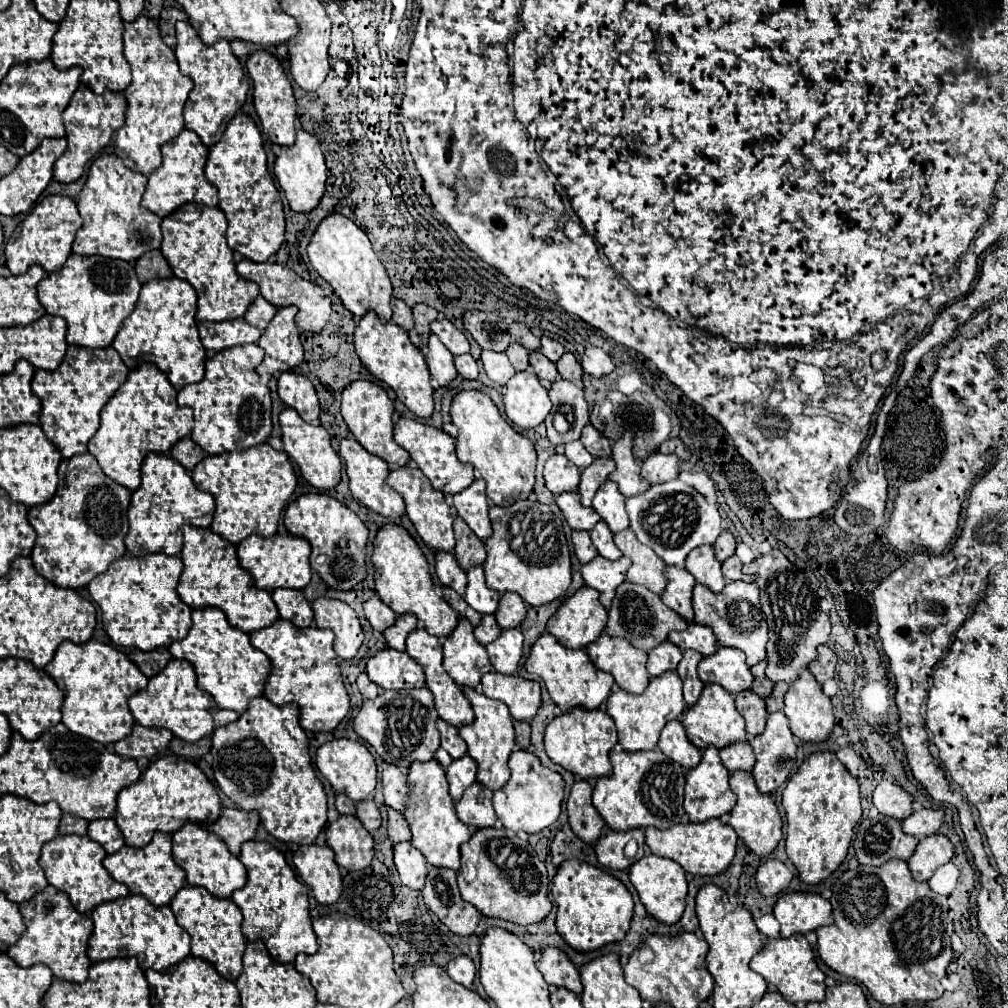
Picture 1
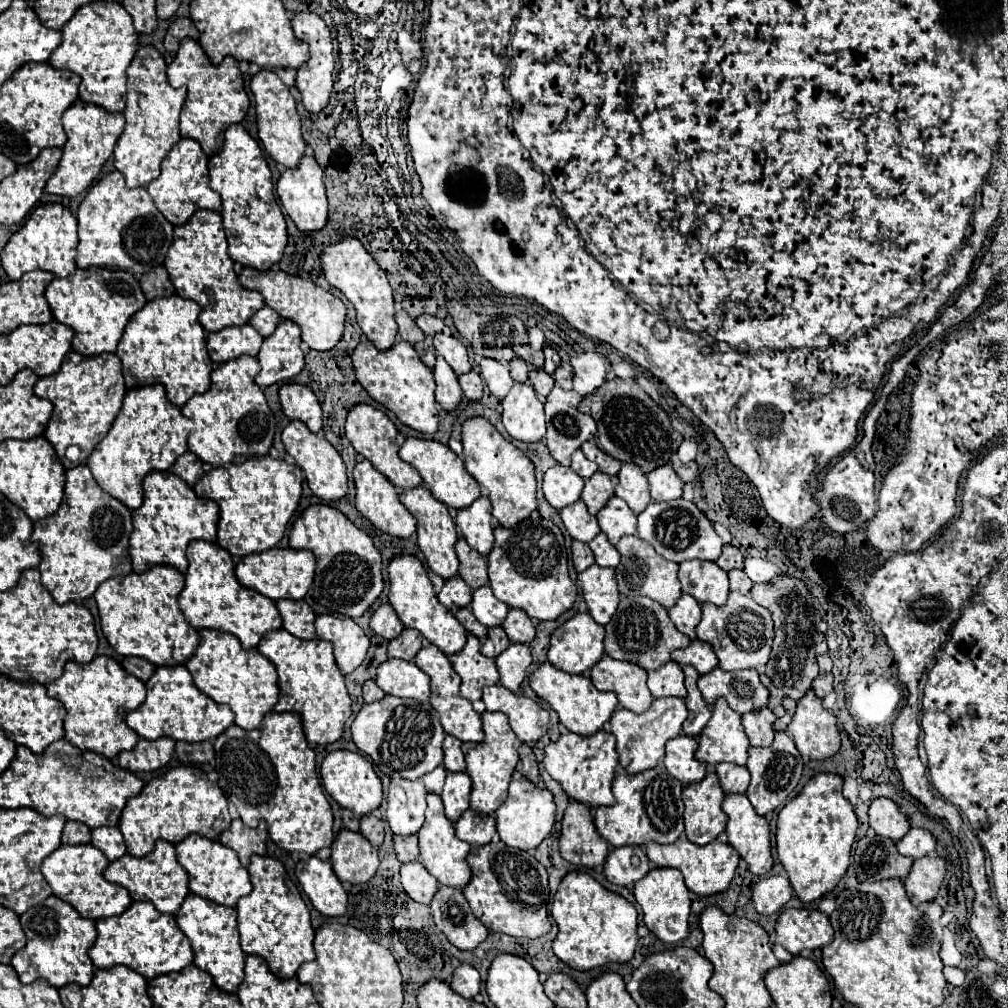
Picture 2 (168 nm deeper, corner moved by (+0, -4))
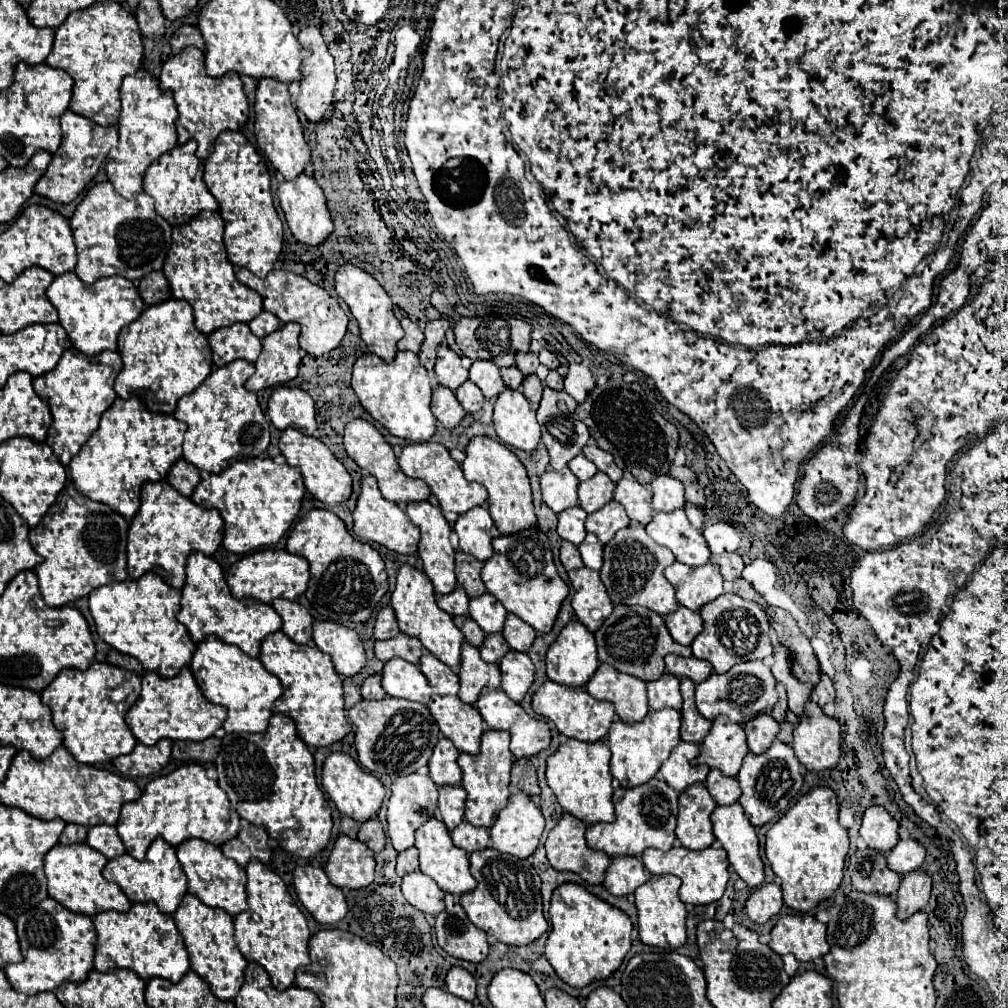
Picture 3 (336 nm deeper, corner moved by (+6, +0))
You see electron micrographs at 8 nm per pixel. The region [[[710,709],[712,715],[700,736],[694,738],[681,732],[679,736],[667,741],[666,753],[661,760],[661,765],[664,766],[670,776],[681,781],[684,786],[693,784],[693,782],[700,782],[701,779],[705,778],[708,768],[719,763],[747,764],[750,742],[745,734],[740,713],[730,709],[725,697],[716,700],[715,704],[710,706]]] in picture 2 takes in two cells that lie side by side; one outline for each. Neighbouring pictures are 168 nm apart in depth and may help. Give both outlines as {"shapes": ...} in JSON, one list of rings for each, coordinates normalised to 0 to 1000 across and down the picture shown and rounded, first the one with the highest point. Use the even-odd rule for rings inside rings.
{"shapes":[[[[719,691],[704,700],[705,711],[694,730],[690,731],[692,740],[689,752],[708,761],[716,756],[740,759],[743,732],[739,728],[734,707],[724,703]]],[[[677,726],[667,734],[663,734],[661,738],[661,747],[656,754],[656,759],[665,770],[676,775],[679,780],[694,776],[699,772],[703,762],[702,758],[689,752],[691,740],[691,734],[688,731],[681,730]]]]}

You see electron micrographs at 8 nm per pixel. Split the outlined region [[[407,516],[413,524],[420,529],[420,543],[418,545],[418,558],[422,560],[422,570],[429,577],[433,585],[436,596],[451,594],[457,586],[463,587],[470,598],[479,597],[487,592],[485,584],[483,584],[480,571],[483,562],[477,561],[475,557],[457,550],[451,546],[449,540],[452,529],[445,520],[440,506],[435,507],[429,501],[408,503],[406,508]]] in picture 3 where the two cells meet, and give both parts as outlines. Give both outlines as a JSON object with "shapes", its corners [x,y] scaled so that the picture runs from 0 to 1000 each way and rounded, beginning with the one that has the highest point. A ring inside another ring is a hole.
{"shapes":[[[[426,497],[410,498],[405,499],[401,507],[410,520],[417,525],[414,552],[419,556],[419,565],[428,575],[433,591],[447,589],[454,581],[450,561],[452,547],[445,536],[448,525],[441,516],[437,502],[432,503]]],[[[453,546],[450,561],[454,581],[461,584],[464,592],[475,592],[483,587],[478,572],[476,572],[479,558],[473,557],[473,555],[465,551],[465,549]]]]}

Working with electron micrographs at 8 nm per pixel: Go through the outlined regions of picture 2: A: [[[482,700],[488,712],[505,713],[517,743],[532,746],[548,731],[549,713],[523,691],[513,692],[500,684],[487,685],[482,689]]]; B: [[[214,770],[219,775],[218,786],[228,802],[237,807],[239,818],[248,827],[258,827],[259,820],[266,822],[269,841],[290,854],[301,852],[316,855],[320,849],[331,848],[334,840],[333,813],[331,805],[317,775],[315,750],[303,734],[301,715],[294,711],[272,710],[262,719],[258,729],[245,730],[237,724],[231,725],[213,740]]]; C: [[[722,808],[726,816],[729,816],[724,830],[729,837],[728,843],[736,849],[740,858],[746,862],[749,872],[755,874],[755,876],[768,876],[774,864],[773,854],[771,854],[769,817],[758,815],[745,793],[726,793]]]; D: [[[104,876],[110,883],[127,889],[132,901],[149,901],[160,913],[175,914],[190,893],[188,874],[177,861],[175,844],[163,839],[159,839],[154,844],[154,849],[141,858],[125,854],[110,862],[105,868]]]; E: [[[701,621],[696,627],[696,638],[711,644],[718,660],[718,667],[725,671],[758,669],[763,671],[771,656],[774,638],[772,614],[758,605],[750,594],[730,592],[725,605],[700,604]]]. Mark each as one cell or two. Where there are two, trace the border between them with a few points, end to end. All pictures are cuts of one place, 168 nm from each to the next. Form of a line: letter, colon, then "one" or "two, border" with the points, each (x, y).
A: one
B: one
C: one
D: one
E: one

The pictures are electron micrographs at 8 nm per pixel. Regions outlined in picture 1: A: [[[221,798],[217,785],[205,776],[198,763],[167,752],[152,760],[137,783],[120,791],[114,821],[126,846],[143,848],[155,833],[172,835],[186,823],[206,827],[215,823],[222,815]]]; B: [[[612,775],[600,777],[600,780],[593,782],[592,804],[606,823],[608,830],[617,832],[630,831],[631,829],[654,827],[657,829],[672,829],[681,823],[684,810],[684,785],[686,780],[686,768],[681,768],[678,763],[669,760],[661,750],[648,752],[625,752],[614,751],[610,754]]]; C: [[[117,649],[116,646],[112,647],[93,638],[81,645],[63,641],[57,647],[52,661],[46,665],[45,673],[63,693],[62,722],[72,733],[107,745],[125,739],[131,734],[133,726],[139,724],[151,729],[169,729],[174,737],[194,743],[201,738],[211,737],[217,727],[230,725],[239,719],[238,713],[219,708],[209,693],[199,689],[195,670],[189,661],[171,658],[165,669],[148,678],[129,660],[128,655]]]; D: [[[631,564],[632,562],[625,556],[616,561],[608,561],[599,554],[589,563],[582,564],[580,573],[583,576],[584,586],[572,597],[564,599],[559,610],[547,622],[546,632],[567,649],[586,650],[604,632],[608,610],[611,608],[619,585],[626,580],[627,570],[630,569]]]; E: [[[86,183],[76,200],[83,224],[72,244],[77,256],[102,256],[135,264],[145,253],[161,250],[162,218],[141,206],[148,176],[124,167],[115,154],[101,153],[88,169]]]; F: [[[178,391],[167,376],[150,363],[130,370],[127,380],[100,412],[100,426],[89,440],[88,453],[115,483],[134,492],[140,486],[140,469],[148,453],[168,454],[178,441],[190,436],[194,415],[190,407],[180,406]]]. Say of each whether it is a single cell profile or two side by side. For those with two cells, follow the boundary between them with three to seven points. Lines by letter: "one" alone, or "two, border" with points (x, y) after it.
A: one
B: one
C: two, border (148, 678), (146, 686), (137, 691), (127, 702), (128, 710), (136, 723)
D: two, border (584, 586), (594, 588), (598, 592), (598, 601), (607, 610)
E: one
F: one

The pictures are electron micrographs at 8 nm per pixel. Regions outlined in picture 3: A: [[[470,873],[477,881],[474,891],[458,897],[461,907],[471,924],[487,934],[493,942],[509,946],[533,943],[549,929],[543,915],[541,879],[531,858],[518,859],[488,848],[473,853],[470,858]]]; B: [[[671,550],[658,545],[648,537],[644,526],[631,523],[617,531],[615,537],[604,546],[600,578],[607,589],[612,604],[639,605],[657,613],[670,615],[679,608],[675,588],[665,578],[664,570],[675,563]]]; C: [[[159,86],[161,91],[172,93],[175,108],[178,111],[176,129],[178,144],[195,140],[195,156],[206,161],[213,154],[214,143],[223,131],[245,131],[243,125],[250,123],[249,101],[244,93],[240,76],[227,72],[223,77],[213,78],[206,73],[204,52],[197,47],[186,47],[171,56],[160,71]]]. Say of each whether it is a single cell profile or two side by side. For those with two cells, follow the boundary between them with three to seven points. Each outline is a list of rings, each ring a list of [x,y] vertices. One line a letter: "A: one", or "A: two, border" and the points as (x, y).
A: one
B: one
C: one

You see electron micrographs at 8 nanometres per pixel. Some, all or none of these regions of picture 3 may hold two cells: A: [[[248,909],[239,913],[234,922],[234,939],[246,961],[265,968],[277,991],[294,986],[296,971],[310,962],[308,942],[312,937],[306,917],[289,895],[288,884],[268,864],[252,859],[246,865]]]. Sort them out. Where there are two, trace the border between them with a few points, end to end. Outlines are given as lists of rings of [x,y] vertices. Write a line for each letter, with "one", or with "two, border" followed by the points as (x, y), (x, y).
A: one

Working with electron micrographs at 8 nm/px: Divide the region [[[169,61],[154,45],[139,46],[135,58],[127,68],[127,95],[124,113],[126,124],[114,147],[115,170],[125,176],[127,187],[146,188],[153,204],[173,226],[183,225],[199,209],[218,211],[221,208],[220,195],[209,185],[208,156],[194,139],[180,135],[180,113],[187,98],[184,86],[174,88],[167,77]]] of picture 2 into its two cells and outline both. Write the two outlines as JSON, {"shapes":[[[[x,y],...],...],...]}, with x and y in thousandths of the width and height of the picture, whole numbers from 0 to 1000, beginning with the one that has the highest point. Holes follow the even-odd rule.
{"shapes":[[[[153,45],[138,46],[126,67],[125,123],[113,146],[114,169],[124,175],[126,186],[145,185],[159,173],[160,161],[179,140],[179,112],[186,97],[183,85],[173,87],[166,76],[168,61]]],[[[180,137],[160,161],[158,175],[145,185],[152,202],[172,224],[182,223],[197,207],[216,209],[218,193],[207,184],[206,155],[192,138]]]]}

